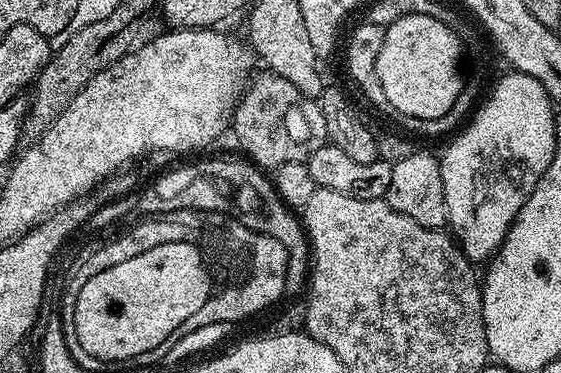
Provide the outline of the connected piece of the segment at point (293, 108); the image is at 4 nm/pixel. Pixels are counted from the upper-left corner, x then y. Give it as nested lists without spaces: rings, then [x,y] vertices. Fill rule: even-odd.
[[[273,73],[265,74],[255,74],[249,80],[234,110],[232,135],[234,131],[239,145],[247,151],[243,152],[259,168],[273,169],[288,161],[305,163],[327,138],[322,108],[313,98],[301,95],[292,81]]]

